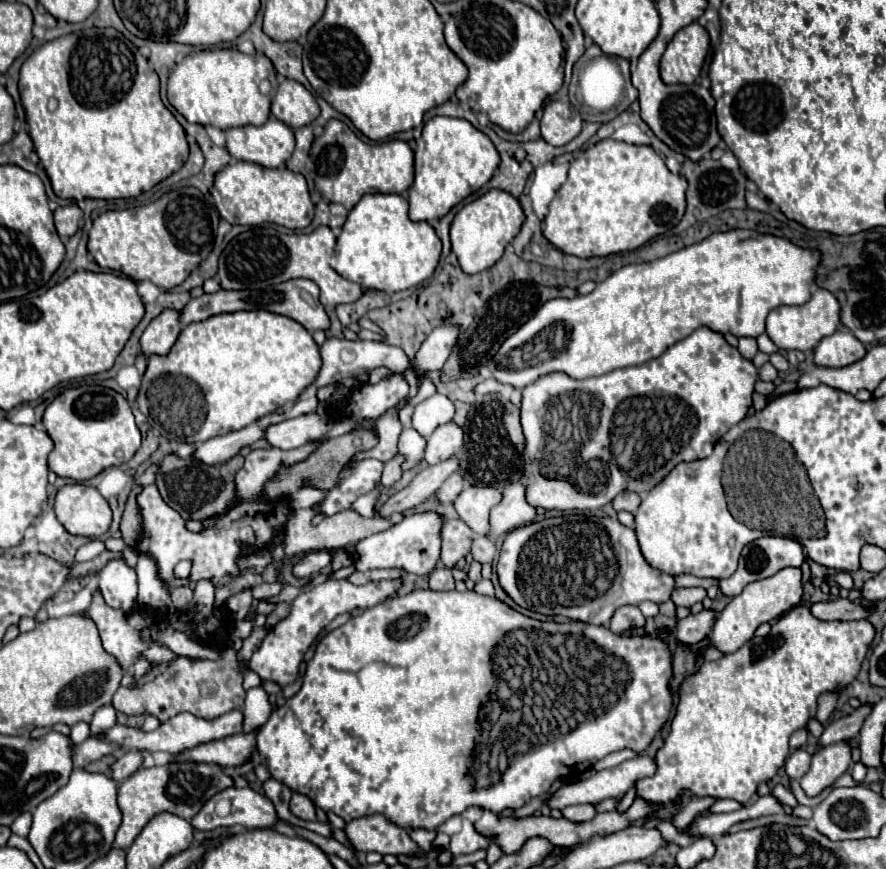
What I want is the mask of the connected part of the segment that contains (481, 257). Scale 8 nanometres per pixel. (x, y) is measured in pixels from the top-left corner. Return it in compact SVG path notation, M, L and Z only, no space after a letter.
M490 190L476 200L464 204L456 212L450 226L452 252L458 256L460 268L466 274L478 274L494 266L502 258L504 248L514 240L516 232L520 232L520 224L524 224L524 210L520 208L518 198L508 196L508 192Z

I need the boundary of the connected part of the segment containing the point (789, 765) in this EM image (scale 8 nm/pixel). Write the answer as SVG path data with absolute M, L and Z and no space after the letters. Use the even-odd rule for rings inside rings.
M804 748L794 750L794 752L788 756L786 764L784 764L786 774L788 774L790 778L800 780L800 778L802 778L802 776L808 772L808 768L810 768L810 760L812 760L812 756L810 756L810 754L808 754Z

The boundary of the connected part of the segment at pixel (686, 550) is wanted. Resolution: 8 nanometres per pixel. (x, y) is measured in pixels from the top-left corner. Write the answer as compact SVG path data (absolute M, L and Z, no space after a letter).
M720 440L708 458L680 462L638 506L636 536L644 558L650 566L672 576L694 574L698 578L728 578L736 572L740 552L752 540L764 536L736 522L726 508L724 490L720 484L722 462L728 442Z

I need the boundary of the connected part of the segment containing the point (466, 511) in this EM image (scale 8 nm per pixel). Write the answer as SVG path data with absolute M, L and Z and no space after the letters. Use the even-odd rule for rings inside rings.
M468 486L454 502L458 516L480 536L490 532L490 510L500 504L502 492L492 486Z

